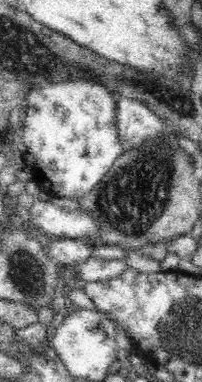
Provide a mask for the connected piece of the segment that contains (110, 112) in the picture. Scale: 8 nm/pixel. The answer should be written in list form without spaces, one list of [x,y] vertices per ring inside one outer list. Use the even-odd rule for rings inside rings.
[[[83,78],[48,82],[40,87],[32,86],[32,92],[27,92],[27,99],[26,117],[18,133],[23,170],[30,172],[31,180],[38,183],[50,197],[80,200],[95,188],[124,152],[117,132],[116,99],[112,99],[112,94],[103,84]]]

